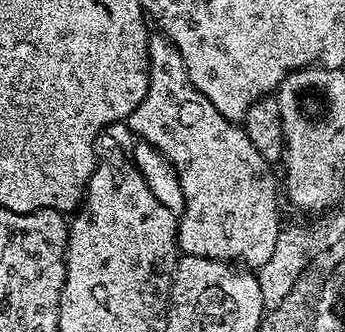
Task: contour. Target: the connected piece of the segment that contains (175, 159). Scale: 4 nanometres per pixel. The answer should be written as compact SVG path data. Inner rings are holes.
M156 31L149 36L148 39L148 90L146 91L146 99L142 99L142 103L138 103L138 107L132 113L130 118L130 129L136 133L141 133L166 160L172 164L172 169L176 172L176 177L180 180L180 197L184 200L184 214L181 212L178 217L176 226L176 244L181 254L190 256L208 257L210 260L218 260L229 263L243 263L249 270L257 271L270 258L274 252L274 245L278 241L278 235L282 228L280 217L276 214L276 185L278 189L278 177L272 174L273 166L266 159L262 159L262 155L258 155L258 151L254 151L254 143L250 143L250 139L245 135L243 128L235 121L227 121L224 116L217 111L214 103L206 100L200 92L194 87L194 83L190 83L188 72L186 71L186 63L182 63L182 57L178 55L178 51L174 47L172 41L169 41L163 33Z

